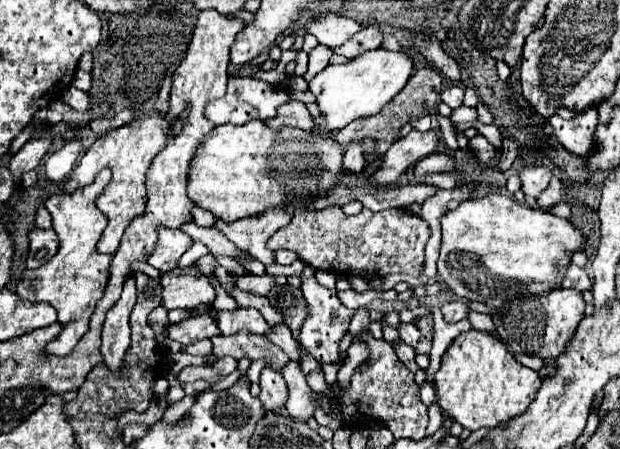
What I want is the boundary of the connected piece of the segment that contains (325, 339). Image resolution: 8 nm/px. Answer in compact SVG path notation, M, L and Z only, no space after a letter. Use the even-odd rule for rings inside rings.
M305 267L303 273L301 273L301 291L307 299L307 307L309 307L309 315L301 327L301 333L299 333L299 343L303 347L305 353L313 355L319 363L331 363L331 365L337 365L341 361L347 359L347 353L341 353L339 349L339 343L349 327L349 319L351 319L351 309L347 309L339 297L337 297L337 291L335 289L327 289L327 287L321 287L315 279L315 269L313 267Z

